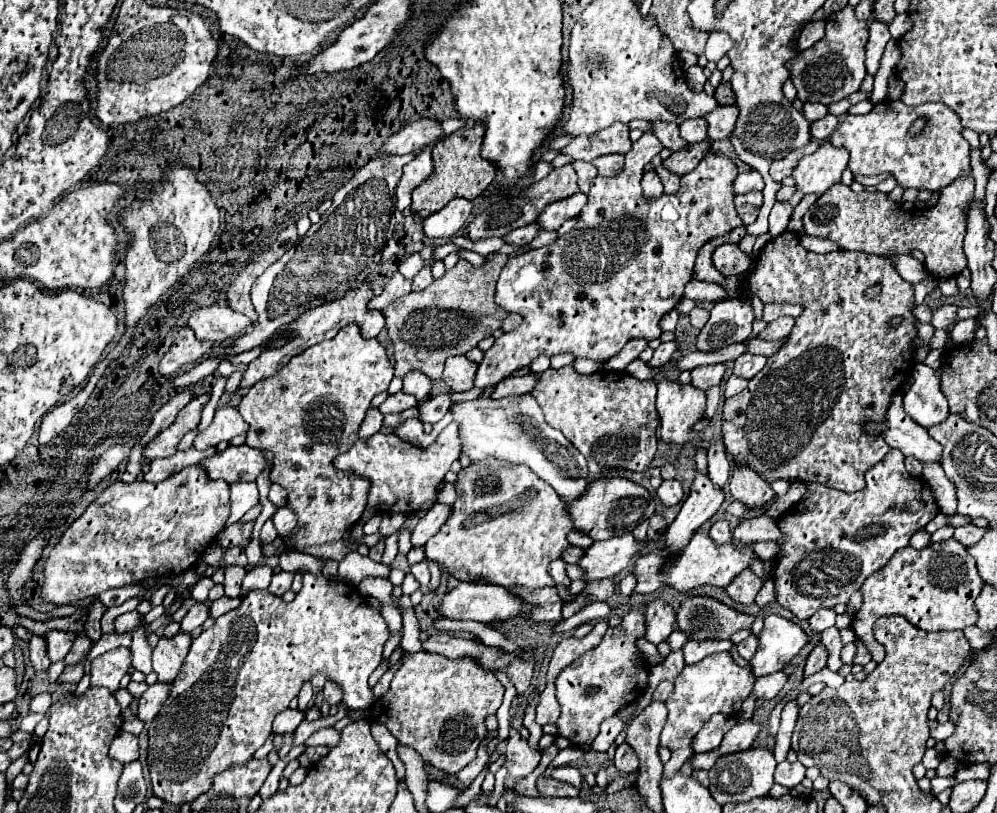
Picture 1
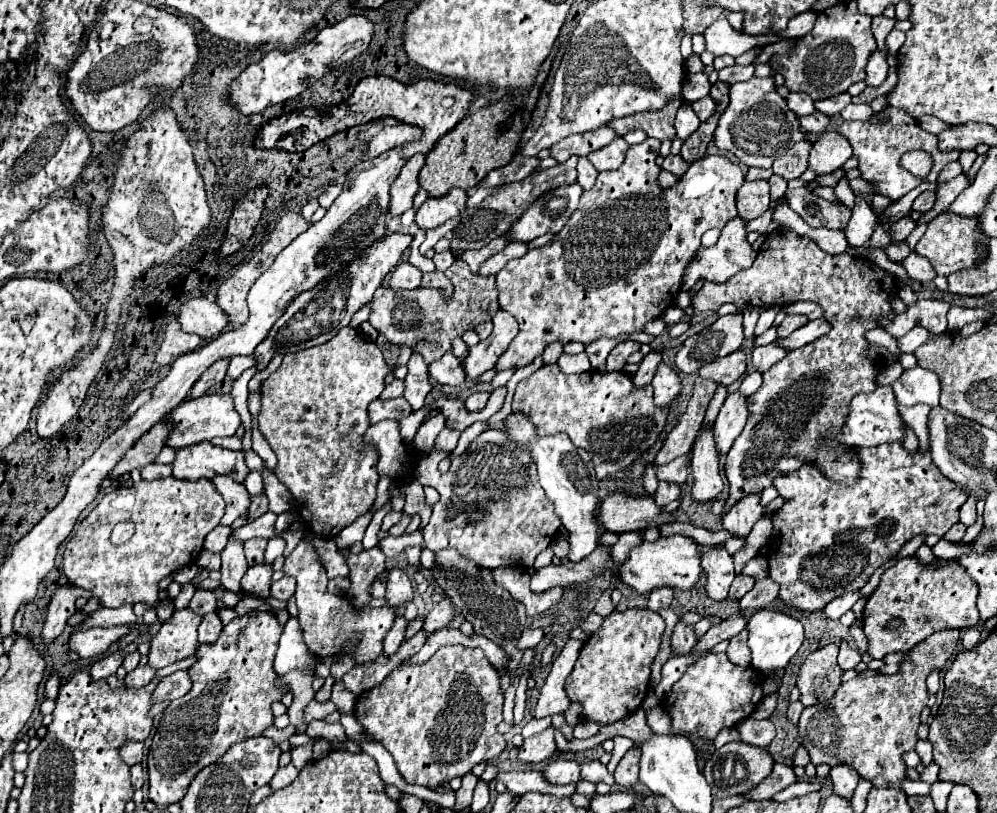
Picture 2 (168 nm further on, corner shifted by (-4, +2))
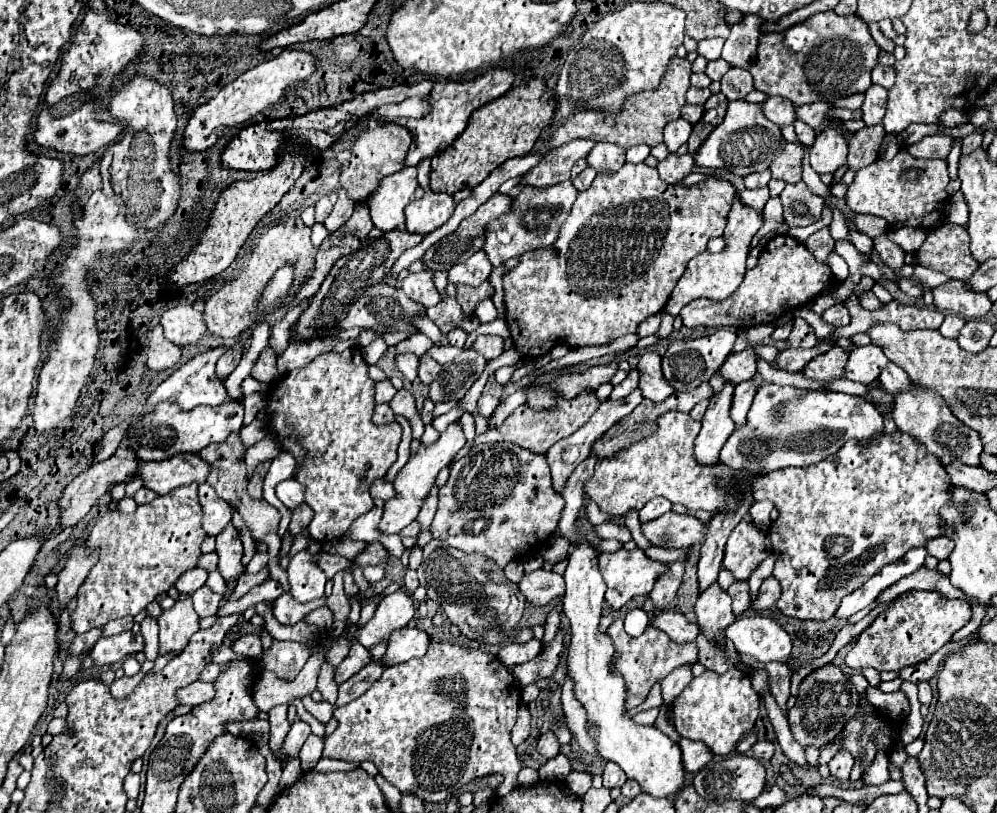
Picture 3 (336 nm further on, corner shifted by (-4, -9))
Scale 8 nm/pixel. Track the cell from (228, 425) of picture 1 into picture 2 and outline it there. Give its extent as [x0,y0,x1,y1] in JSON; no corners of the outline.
[165,394,241,448]

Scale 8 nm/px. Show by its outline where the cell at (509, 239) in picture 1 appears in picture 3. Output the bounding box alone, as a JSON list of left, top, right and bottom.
[447,251,491,287]

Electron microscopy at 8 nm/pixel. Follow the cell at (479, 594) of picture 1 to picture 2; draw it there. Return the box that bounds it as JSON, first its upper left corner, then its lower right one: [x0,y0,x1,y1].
[423,596,457,634]

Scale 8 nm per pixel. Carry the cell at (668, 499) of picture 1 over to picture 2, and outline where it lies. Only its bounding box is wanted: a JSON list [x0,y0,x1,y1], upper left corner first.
[653,482,681,506]

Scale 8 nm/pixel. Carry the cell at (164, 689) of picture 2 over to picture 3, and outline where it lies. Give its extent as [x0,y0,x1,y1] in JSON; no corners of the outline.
[177,681,215,705]

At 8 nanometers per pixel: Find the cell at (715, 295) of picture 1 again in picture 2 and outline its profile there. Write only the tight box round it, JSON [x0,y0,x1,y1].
[691,226,897,510]

